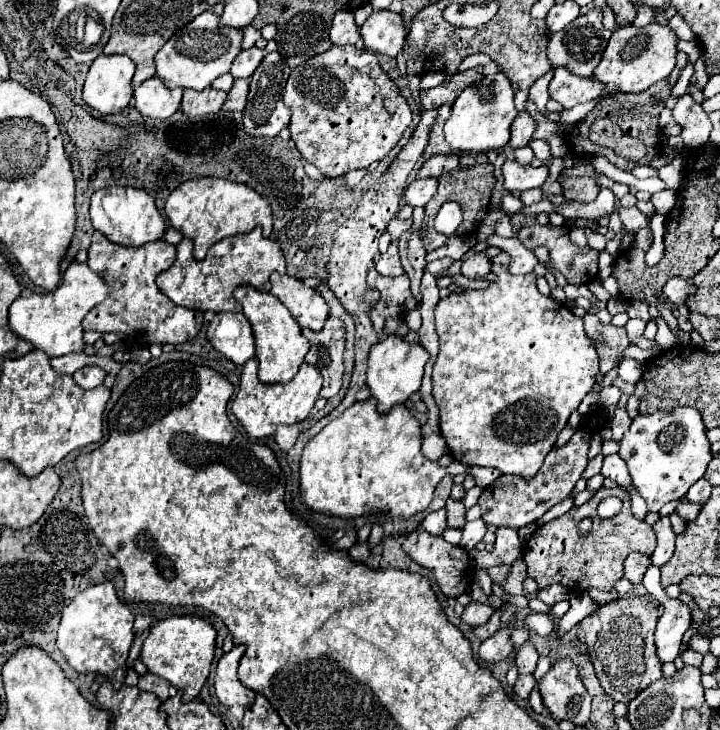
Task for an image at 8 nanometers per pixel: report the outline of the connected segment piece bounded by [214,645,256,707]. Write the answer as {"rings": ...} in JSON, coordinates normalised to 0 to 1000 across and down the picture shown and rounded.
{"rings":[[[331,884],[328,889],[322,889],[319,895],[308,897],[308,903],[303,905],[300,914],[300,955],[308,966],[322,968],[322,966],[347,966],[353,960],[353,947],[347,947],[344,941],[339,941],[331,930],[331,908],[339,897],[339,884]]]}

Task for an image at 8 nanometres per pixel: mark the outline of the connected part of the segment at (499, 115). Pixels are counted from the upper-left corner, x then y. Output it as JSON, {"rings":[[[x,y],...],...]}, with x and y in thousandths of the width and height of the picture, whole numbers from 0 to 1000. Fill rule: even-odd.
{"rings":[[[700,100],[672,105],[664,116],[644,122],[628,144],[628,158],[617,171],[617,185],[631,207],[642,210],[675,210],[694,207],[708,193],[708,171],[719,158],[714,147],[714,122]]]}

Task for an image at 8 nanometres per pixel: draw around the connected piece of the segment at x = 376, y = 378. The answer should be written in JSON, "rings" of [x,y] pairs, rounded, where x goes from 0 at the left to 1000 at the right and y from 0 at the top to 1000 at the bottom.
{"rings":[[[542,456],[533,467],[522,470],[511,486],[511,530],[517,544],[525,547],[525,566],[539,566],[550,552],[561,552],[572,538],[583,533],[594,481],[581,467],[564,467],[561,462]]]}

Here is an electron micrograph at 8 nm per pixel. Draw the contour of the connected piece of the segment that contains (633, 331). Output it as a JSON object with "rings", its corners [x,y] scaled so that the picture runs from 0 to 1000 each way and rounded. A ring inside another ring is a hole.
{"rings":[[[875,437],[872,445],[869,445],[869,453],[872,453],[872,464],[881,467],[883,462],[889,462],[894,456],[894,448],[897,448],[897,440],[892,437]]]}

